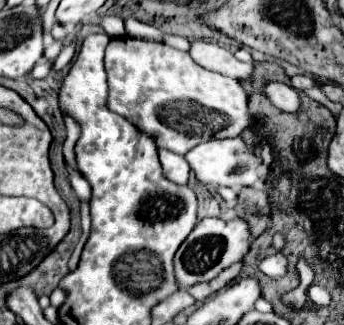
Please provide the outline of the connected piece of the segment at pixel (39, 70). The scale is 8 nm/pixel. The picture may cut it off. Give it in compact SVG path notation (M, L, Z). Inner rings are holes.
M39 59L37 63L35 63L35 67L31 69L31 73L33 75L29 75L31 79L43 79L43 77L47 77L49 73L51 73L51 61L47 61L47 59Z

